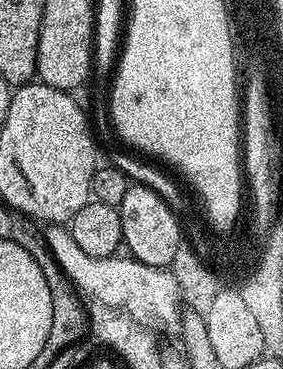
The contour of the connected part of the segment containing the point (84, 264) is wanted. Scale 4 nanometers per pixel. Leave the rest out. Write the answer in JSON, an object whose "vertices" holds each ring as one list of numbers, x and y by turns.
{"vertices":[[50,224,45,227,46,243,56,256,60,268,67,278,78,287,83,295,95,298,102,306,111,306,114,310,123,310,133,321,148,320,153,324,172,324,177,327,180,322,178,305,184,299,173,272,167,267,149,267,131,256,115,256,113,258,97,258,88,256,72,240,69,229,62,224]]}

